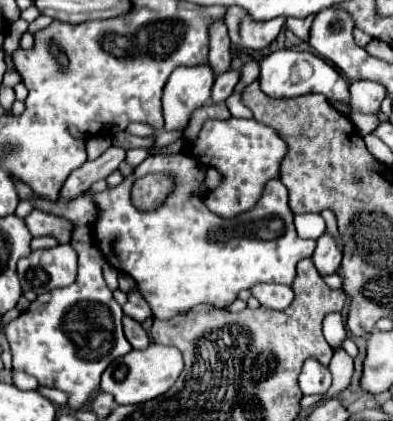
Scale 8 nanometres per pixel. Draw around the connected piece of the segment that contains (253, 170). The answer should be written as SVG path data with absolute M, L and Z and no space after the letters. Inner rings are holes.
M208 120L194 144L186 148L186 154L196 156L198 162L206 162L206 166L220 172L222 182L210 194L204 196L204 204L210 212L222 218L234 218L242 212L254 208L260 200L264 184L268 180L280 178L280 162L288 152L286 142L272 128L256 122L256 120Z

